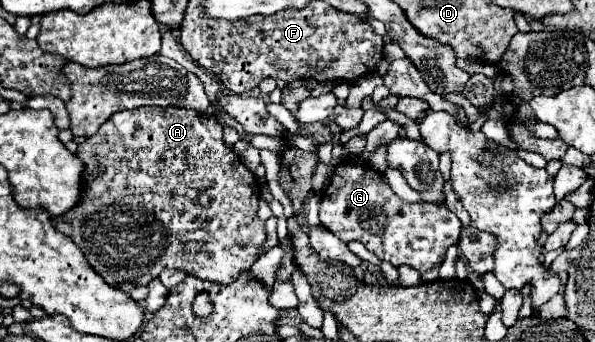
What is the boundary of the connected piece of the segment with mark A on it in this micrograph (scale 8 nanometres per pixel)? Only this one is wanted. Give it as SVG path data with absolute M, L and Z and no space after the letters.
M142 106L139 109L131 109L131 111L117 111L113 115L113 119L103 123L93 137L87 137L83 143L79 143L77 157L85 165L83 167L83 179L81 179L83 195L71 211L53 219L53 227L57 231L61 231L63 235L69 235L75 241L75 245L87 257L89 265L105 279L107 285L129 293L131 289L135 289L139 285L147 285L151 279L159 277L159 273L167 267L181 269L189 275L195 275L197 279L229 285L241 273L249 271L251 265L255 263L257 251L267 237L265 235L265 223L257 217L257 203L259 203L257 179L251 171L247 171L247 167L243 167L237 153L223 143L223 125L217 119L195 115L193 111L179 111L179 107Z

